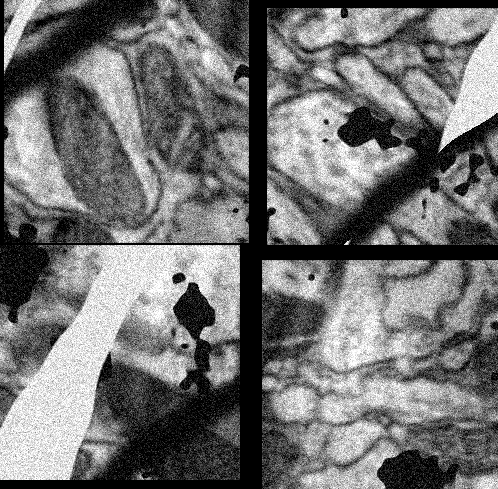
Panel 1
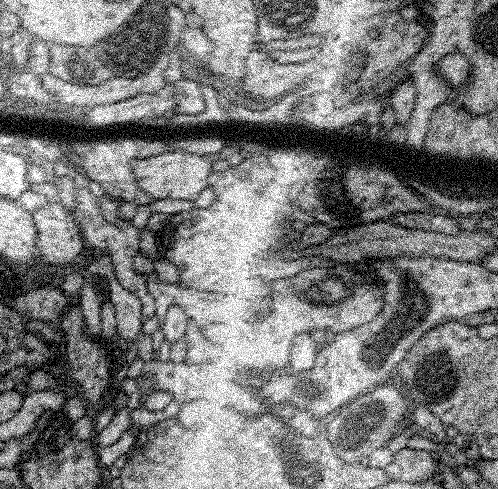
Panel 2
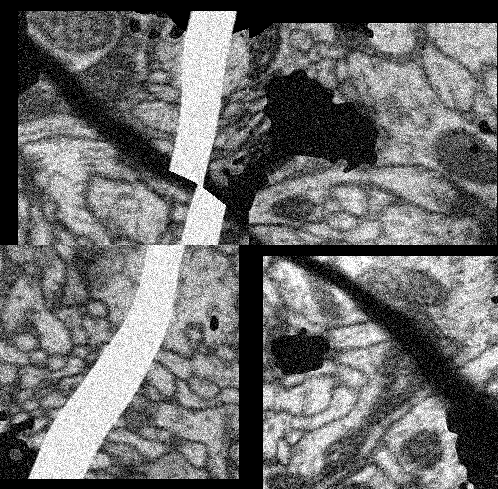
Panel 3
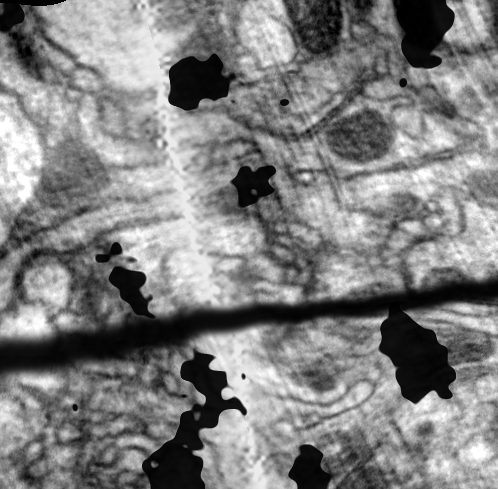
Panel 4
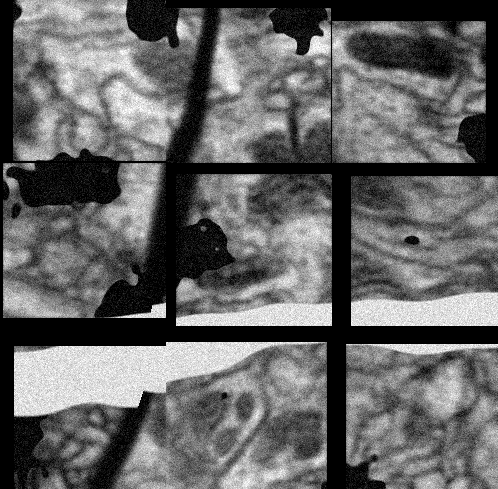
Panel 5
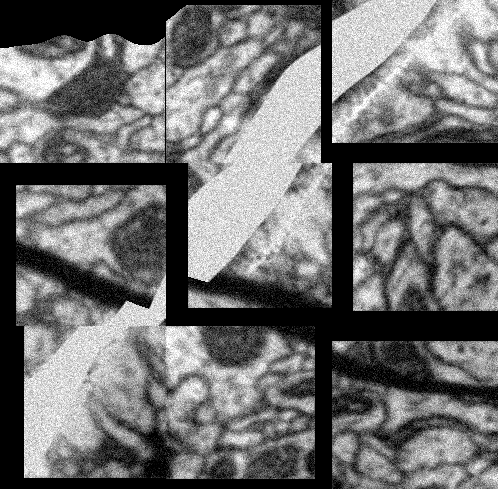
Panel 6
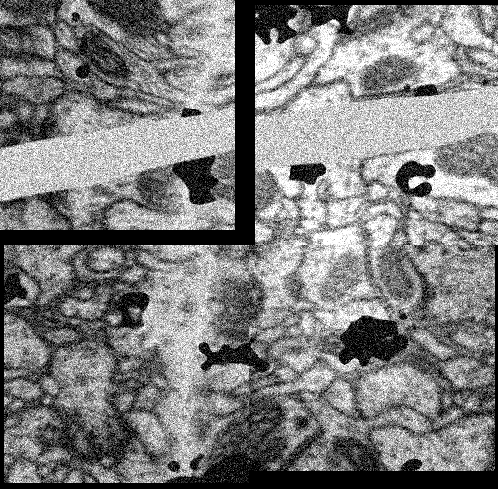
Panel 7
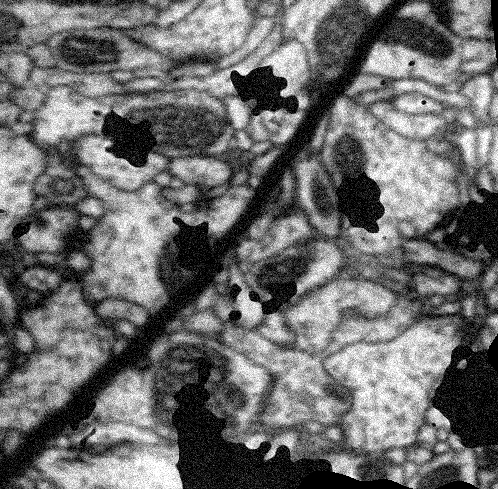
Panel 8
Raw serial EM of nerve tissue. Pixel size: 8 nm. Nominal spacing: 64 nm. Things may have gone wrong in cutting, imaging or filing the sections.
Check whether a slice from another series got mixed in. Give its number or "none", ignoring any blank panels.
1

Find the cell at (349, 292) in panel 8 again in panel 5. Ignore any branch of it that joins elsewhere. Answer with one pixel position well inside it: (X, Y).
(365, 351)

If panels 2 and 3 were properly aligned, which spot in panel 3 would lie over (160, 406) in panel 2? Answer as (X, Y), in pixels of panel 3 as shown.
(165, 439)

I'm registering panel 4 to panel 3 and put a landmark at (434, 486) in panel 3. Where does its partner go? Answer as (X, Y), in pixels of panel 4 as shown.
(435, 476)

